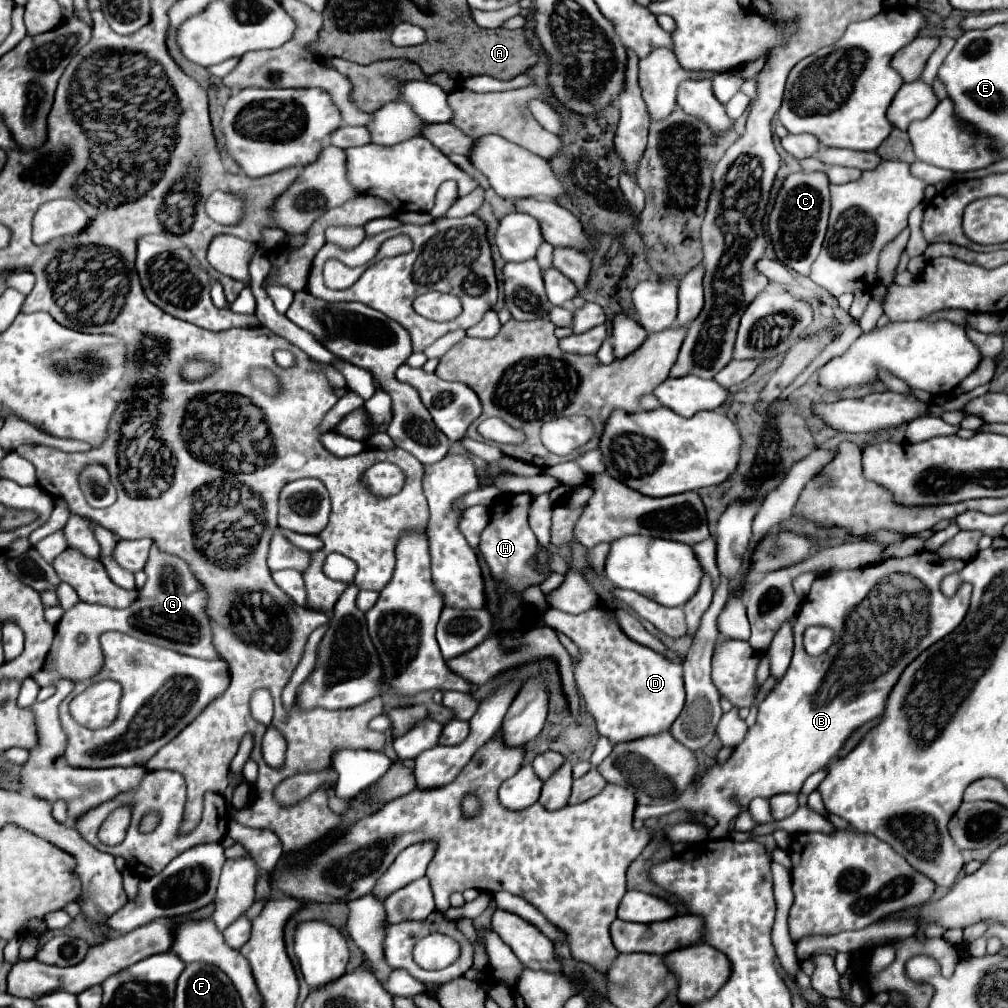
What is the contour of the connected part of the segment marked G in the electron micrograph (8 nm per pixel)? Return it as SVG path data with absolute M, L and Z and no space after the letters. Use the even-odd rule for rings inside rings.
M153 544L149 550L145 572L149 580L143 586L143 590L139 590L137 602L131 604L129 608L113 610L107 606L97 606L97 604L91 606L91 604L79 602L63 614L61 622L57 624L55 640L45 658L45 664L37 674L33 674L37 684L51 686L53 682L63 678L71 682L93 678L103 668L103 650L99 646L99 636L109 630L117 630L137 640L171 648L187 656L207 658L207 660L221 658L221 654L213 646L211 622L207 616L207 590L193 576L185 560L173 554L167 554L159 550L157 544ZM81 636L85 636L83 642L79 642Z

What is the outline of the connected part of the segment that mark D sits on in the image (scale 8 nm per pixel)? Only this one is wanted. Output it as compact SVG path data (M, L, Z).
M597 606L577 616L549 608L543 616L547 626L557 628L581 648L581 662L573 670L575 682L597 722L599 734L611 742L631 742L671 728L685 704L681 664L629 640L617 628L607 608Z

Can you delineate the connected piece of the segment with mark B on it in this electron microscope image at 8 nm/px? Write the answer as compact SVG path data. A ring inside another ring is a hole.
M917 552L905 558L887 558L881 564L871 564L869 568L857 568L853 572L833 572L829 576L817 578L811 586L807 600L801 604L799 616L795 620L795 652L793 662L789 664L785 676L777 682L777 686L763 698L757 700L757 666L759 656L751 648L749 642L743 640L723 640L713 654L713 684L717 690L727 696L733 706L737 708L751 708L757 706L757 724L749 728L745 740L735 748L731 758L723 764L713 766L703 778L693 782L687 792L677 798L673 804L663 806L637 806L635 818L647 820L657 818L661 814L669 814L677 808L687 812L705 812L717 818L717 825L711 829L711 838L723 839L729 834L729 822L749 806L749 800L761 796L769 798L777 792L799 792L803 782L815 774L817 770L825 768L833 756L841 750L845 740L863 726L865 722L881 716L885 712L887 698L895 688L903 670L931 644L939 642L943 636L951 634L967 614L969 598L971 598L971 584L961 584L959 592L953 598L941 594L939 584L941 580L951 574L959 572L965 566L963 560L949 558L937 560L935 552ZM809 626L827 626L835 632L835 644L821 656L809 656L803 648L803 632Z

